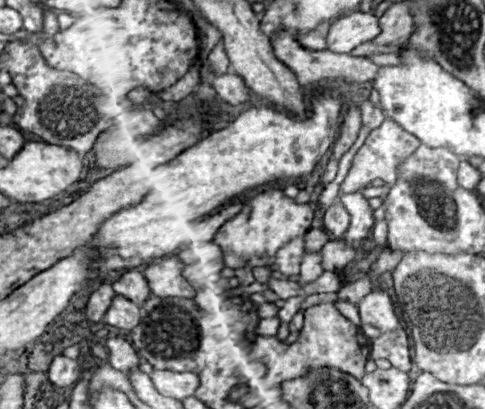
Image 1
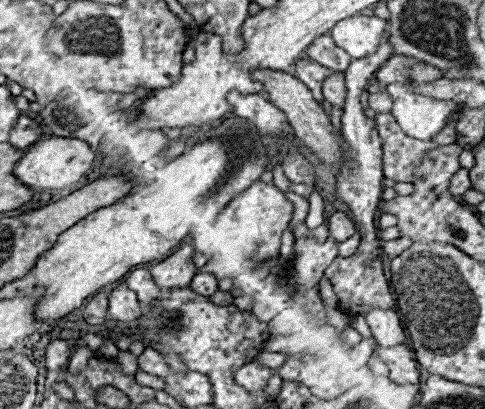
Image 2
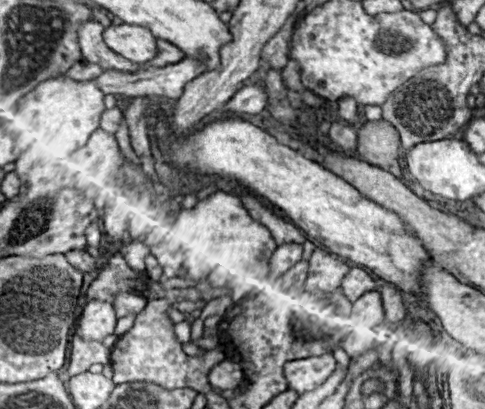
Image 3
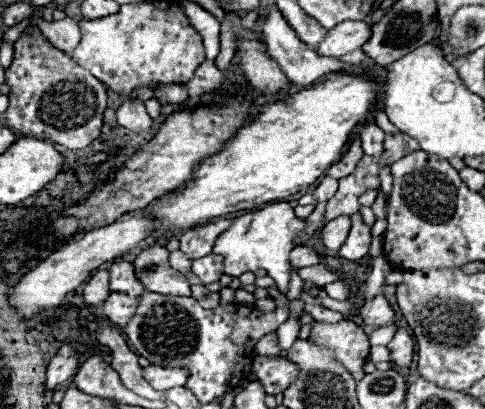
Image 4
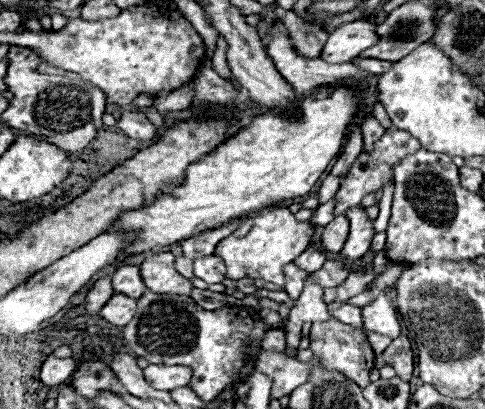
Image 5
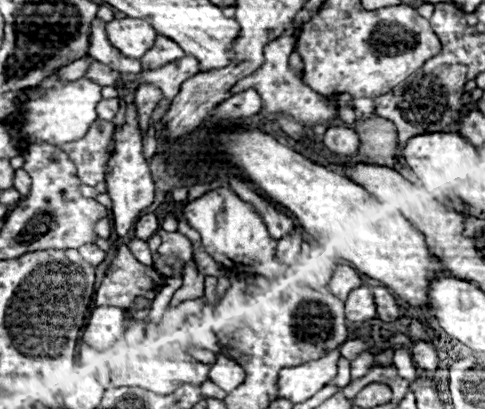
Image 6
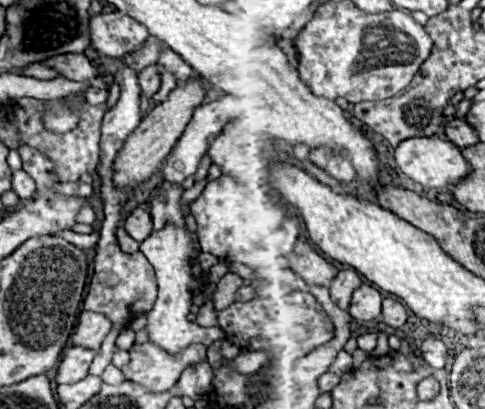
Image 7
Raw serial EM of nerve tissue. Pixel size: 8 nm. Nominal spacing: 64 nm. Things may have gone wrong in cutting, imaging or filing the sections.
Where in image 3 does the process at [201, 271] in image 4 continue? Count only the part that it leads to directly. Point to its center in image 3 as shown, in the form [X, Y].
[284, 257]

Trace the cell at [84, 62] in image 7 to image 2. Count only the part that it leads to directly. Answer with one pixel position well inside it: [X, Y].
[396, 70]

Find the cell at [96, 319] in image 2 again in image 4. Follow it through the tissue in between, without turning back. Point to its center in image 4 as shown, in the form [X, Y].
[97, 292]

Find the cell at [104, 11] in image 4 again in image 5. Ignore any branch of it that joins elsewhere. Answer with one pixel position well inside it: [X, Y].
[102, 7]

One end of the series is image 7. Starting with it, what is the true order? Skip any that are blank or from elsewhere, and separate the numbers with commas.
7, 2, 6, 3, 1, 5, 4

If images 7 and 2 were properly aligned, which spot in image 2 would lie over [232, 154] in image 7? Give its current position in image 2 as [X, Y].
[249, 156]

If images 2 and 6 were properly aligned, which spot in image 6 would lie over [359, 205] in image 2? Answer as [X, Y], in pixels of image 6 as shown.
[126, 208]

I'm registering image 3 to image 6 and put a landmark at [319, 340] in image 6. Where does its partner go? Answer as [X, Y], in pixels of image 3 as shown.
[322, 331]

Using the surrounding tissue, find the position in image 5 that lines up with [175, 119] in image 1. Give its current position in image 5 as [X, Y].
[177, 131]

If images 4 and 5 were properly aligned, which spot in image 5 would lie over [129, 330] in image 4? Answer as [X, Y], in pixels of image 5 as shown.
[127, 331]

